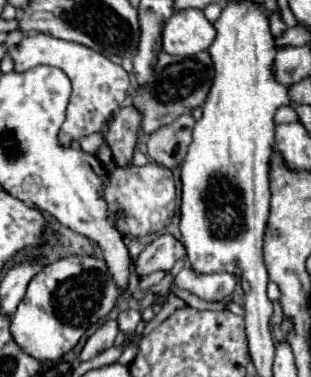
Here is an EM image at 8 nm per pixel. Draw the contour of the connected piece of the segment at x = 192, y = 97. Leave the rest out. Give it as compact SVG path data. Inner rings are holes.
M161 52L159 62L155 64L153 78L147 84L139 86L133 96L133 108L141 112L141 130L145 134L151 134L157 128L173 122L181 114L191 114L197 106L205 102L211 82L213 82L213 62L207 52L189 58Z

